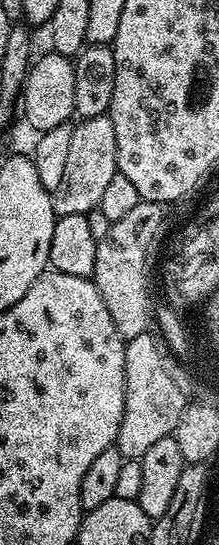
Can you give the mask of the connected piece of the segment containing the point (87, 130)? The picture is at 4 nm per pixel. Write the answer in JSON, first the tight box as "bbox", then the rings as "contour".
{"bbox":[53,114,118,216],"contour":[[[110,114],[92,119],[79,119],[73,126],[73,138],[69,141],[69,157],[65,161],[65,174],[61,185],[53,192],[56,216],[90,214],[99,206],[105,188],[118,172],[117,137],[113,137],[113,121]]]}

